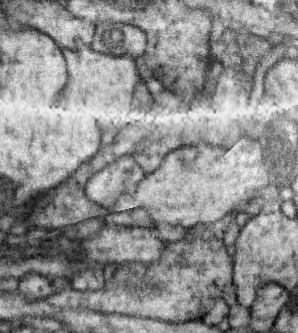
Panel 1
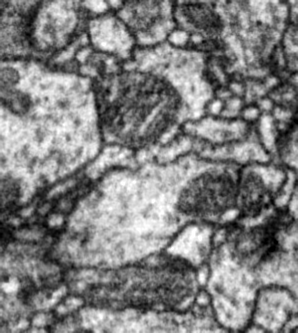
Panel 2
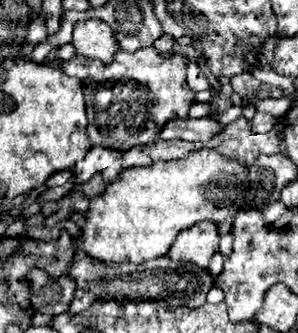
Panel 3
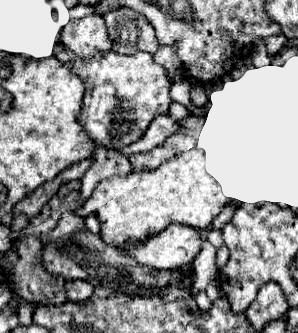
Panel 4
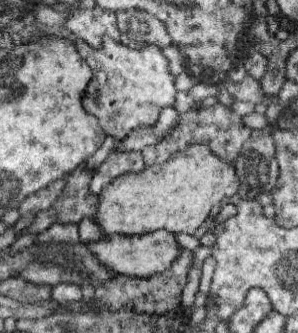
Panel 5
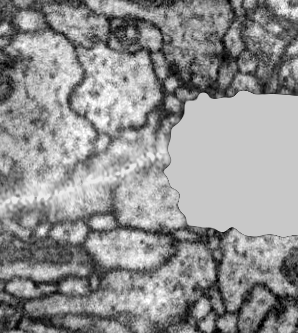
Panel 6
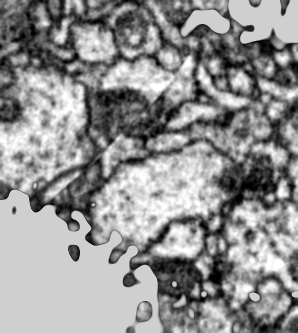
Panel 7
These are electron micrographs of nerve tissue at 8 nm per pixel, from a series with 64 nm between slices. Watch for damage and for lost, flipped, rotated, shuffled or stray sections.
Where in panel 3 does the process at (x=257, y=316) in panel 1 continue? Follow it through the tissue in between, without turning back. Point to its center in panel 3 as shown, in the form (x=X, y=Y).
(x=280, y=305)

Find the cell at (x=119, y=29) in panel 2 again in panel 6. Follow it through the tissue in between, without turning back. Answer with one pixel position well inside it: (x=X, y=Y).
(x=80, y=26)

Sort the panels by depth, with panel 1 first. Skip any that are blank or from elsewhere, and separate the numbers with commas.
1, 6, 5, 4, 7, 3, 2

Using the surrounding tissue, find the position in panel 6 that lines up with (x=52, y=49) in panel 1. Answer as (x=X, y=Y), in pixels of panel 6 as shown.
(x=66, y=46)

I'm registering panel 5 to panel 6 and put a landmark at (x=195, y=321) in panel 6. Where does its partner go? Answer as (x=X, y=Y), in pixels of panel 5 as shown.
(x=187, y=323)

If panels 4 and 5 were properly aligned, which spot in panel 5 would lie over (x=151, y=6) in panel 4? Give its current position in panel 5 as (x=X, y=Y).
(x=162, y=0)

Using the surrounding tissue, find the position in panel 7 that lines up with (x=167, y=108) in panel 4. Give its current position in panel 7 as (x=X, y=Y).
(x=186, y=91)

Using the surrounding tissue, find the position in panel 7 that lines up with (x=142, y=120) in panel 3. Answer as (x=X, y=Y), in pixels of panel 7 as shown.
(x=162, y=107)

